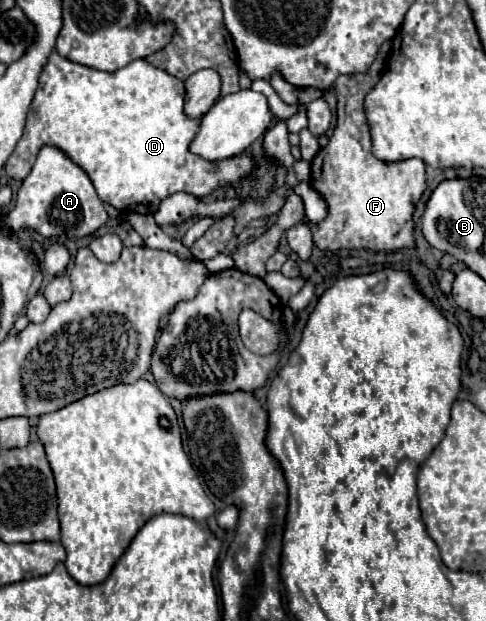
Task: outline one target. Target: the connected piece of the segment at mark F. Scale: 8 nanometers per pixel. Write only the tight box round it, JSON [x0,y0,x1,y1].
[309,46,427,252]

